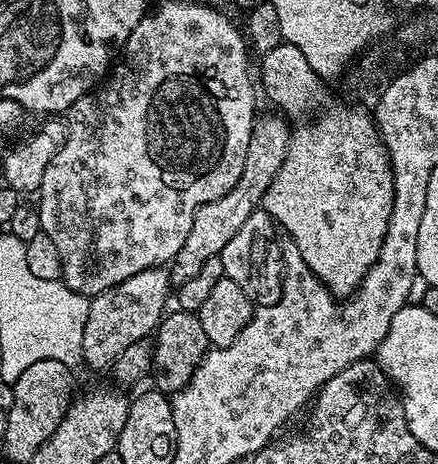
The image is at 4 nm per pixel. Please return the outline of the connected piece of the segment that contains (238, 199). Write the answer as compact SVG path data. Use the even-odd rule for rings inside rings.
M281 113L273 114L277 115L265 115L262 119L260 116L254 122L251 145L247 149L247 161L243 161L243 173L237 184L227 193L223 193L223 197L203 205L195 213L195 221L191 221L191 233L187 233L183 249L179 249L171 264L171 278L174 284L180 285L183 281L195 277L195 273L199 273L205 262L220 255L223 245L227 245L227 241L231 241L235 233L239 233L243 221L247 221L247 217L251 217L251 213L261 207L261 198L267 193L267 185L271 185L275 173L279 173L279 167L283 165L291 134L286 116Z

